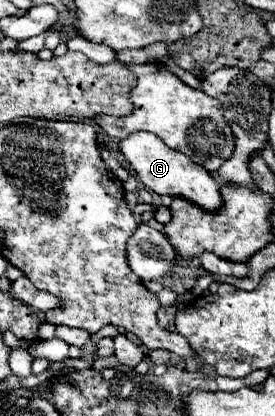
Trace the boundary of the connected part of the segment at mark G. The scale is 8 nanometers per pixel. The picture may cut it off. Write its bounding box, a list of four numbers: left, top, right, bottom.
[120,132,224,212]

